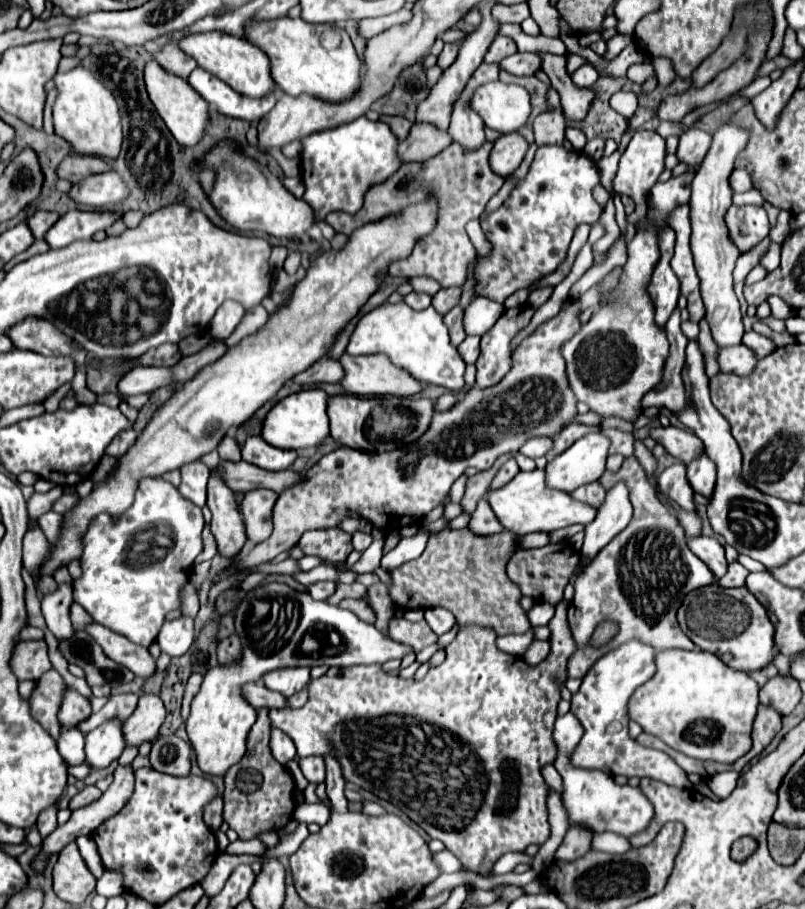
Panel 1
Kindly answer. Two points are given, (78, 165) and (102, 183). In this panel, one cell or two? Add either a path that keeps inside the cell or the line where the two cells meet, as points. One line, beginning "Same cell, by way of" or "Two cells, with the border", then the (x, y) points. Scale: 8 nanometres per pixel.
Two cells, with the border (73, 184), (78, 184), (79, 182), (82, 182), (85, 178), (94, 176), (95, 174), (104, 174), (112, 171)

